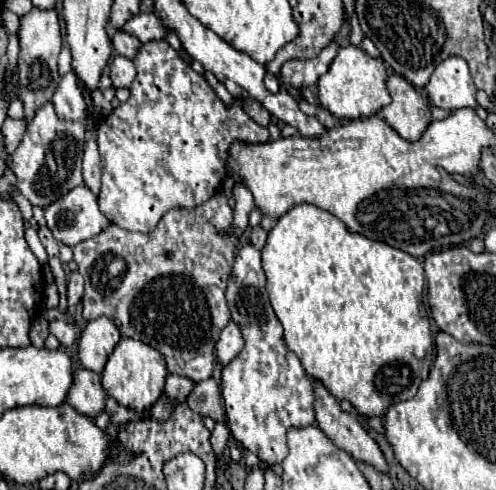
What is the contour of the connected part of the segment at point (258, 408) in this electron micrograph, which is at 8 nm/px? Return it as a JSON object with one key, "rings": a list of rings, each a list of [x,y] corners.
{"rings":[[[244,243],[236,253],[232,273],[228,279],[228,287],[226,287],[228,309],[232,313],[232,321],[242,331],[244,349],[240,351],[236,359],[232,359],[222,369],[220,393],[224,399],[224,409],[226,409],[226,417],[230,423],[230,431],[236,437],[236,441],[242,443],[246,449],[250,449],[252,453],[256,453],[262,461],[276,465],[276,463],[282,463],[282,459],[288,455],[286,431],[290,427],[306,427],[314,423],[314,385],[310,377],[306,375],[306,371],[302,371],[302,363],[296,357],[290,359],[290,349],[286,347],[284,337],[282,337],[282,325],[272,311],[264,285],[266,285],[266,275],[262,271],[260,251],[254,245]]]}

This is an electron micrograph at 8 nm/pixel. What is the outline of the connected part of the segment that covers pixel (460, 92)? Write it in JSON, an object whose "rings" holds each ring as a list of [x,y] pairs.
{"rings":[[[448,57],[444,59],[432,73],[426,91],[432,103],[440,109],[462,109],[462,107],[476,107],[474,101],[474,81],[470,77],[468,65],[462,57]]]}

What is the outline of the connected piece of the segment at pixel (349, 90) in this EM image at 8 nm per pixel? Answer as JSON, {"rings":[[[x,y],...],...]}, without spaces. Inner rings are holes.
{"rings":[[[342,45],[338,49],[338,55],[330,63],[324,77],[318,81],[318,99],[320,105],[326,107],[330,113],[342,119],[358,119],[358,117],[370,117],[384,105],[388,105],[390,93],[386,89],[386,67],[382,59],[370,57],[360,45]]]}

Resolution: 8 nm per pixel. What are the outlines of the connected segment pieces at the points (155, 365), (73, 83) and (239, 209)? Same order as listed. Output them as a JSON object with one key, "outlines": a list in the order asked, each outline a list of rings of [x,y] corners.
{"outlines":[[[[122,339],[114,347],[102,371],[102,387],[108,397],[116,399],[118,405],[134,409],[134,411],[146,411],[160,399],[166,377],[168,377],[168,371],[166,371],[166,361],[162,353],[158,353],[150,345],[144,345],[142,341]]],[[[74,71],[66,73],[54,91],[52,105],[60,119],[64,121],[84,121],[86,119],[86,91],[78,85]]],[[[236,179],[232,195],[236,199],[236,207],[234,207],[234,231],[236,231],[236,235],[244,235],[244,231],[248,229],[248,217],[250,217],[252,209],[256,207],[254,205],[254,197],[252,197],[250,189],[240,179]]]]}

